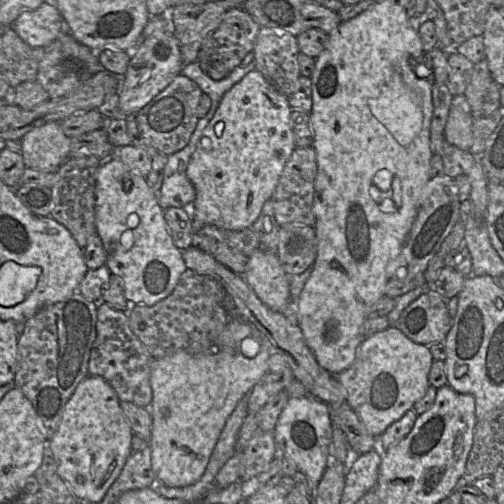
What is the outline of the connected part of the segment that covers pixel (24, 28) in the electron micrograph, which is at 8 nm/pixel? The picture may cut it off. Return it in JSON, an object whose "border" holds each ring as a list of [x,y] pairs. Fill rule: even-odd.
{"border":[[[54,2],[23,11],[12,24],[17,35],[32,48],[44,48],[63,32],[64,20]]]}

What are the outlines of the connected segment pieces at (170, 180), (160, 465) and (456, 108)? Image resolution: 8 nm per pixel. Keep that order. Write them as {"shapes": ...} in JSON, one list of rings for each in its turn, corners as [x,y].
{"shapes":[[[[211,106],[209,112],[198,120],[188,144],[182,150],[167,156],[163,182],[158,192],[159,205],[163,210],[169,207],[191,209],[196,191],[187,177],[187,167],[215,109],[216,106]]],[[[264,335],[251,336],[260,345],[254,357],[245,357],[240,346],[222,344],[218,353],[175,352],[151,364],[150,386],[152,401],[149,412],[152,429],[149,447],[151,466],[157,482],[169,487],[184,487],[197,482],[205,472],[213,449],[231,413],[239,401],[268,373],[272,347]]],[[[464,94],[453,96],[444,129],[446,141],[461,150],[469,151],[473,143],[473,122]]]]}

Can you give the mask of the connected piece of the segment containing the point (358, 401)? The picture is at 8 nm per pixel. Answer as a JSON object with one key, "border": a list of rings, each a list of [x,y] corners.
{"border":[[[396,326],[365,338],[356,350],[356,359],[353,364],[334,375],[337,381],[346,389],[346,402],[356,412],[367,431],[378,438],[394,422],[412,409],[415,402],[420,400],[430,386],[428,374],[434,358],[426,345],[410,340]]]}

